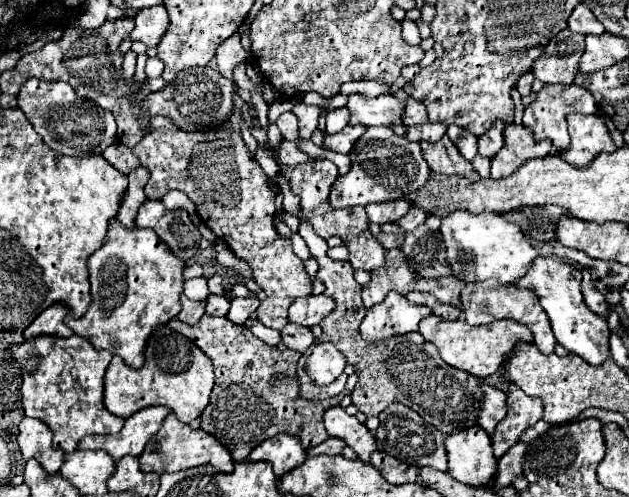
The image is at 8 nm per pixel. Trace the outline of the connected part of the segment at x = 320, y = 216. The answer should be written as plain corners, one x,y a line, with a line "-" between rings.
323,159
323,161
315,161
315,163
305,163
299,167
281,167
281,173
289,177
291,191
301,197
301,217
307,219
313,225
315,233
321,235
323,239
329,239
333,235
341,237
349,249
349,261
351,261
353,269
373,271
385,261
385,249
377,243
377,239
371,235
371,231
367,227
365,209
333,209
329,205
331,185
339,177
335,163

